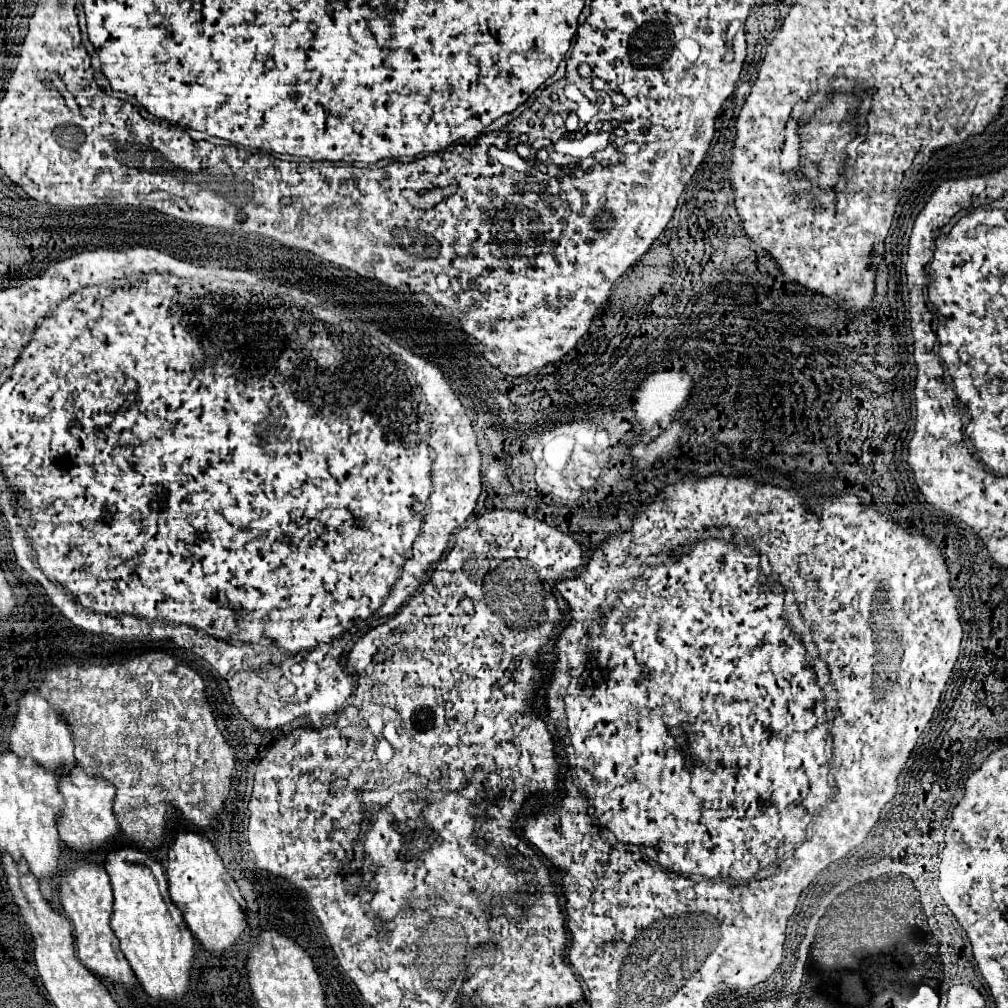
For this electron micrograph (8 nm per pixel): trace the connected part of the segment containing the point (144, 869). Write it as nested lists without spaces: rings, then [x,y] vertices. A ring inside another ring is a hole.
[[[115,848],[105,858],[105,870],[111,878],[115,904],[111,928],[121,942],[121,950],[133,968],[145,992],[155,1000],[177,1000],[189,988],[193,960],[193,934],[187,930],[181,910],[171,902],[167,878],[161,862],[141,848]]]

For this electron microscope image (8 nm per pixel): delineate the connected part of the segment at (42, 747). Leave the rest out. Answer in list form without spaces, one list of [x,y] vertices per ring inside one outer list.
[[[25,692],[19,698],[19,708],[15,714],[15,722],[11,728],[11,750],[19,756],[31,756],[35,758],[39,764],[43,764],[43,768],[57,772],[57,768],[61,764],[65,764],[65,768],[71,768],[75,764],[73,758],[73,736],[71,736],[71,726],[61,720],[59,712],[53,710],[45,698],[41,698],[37,692]]]

